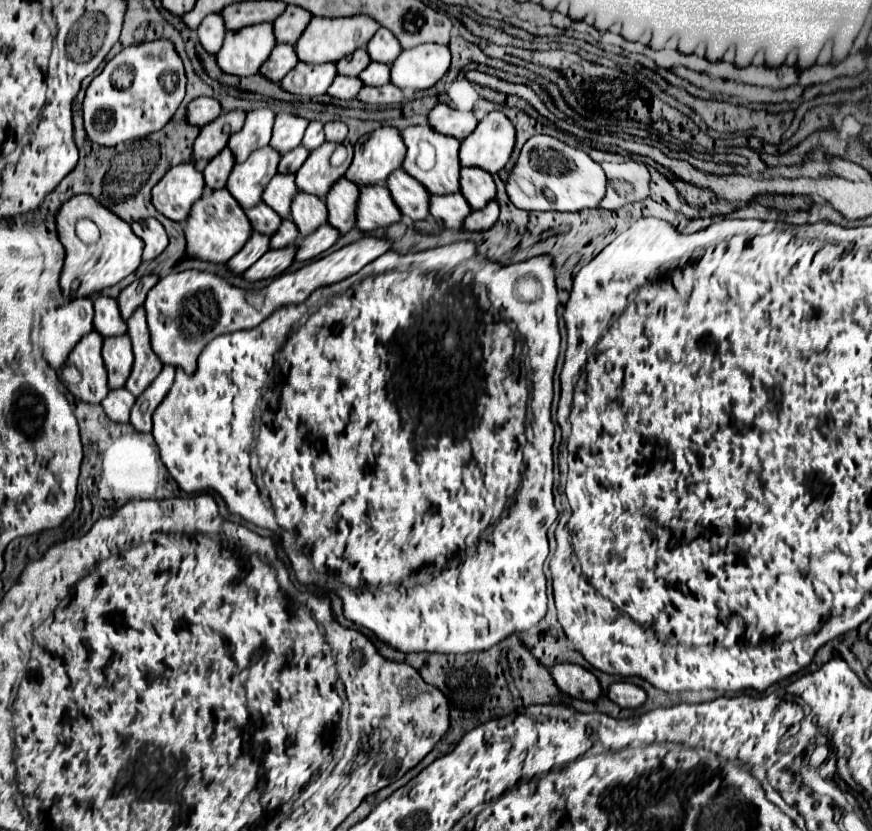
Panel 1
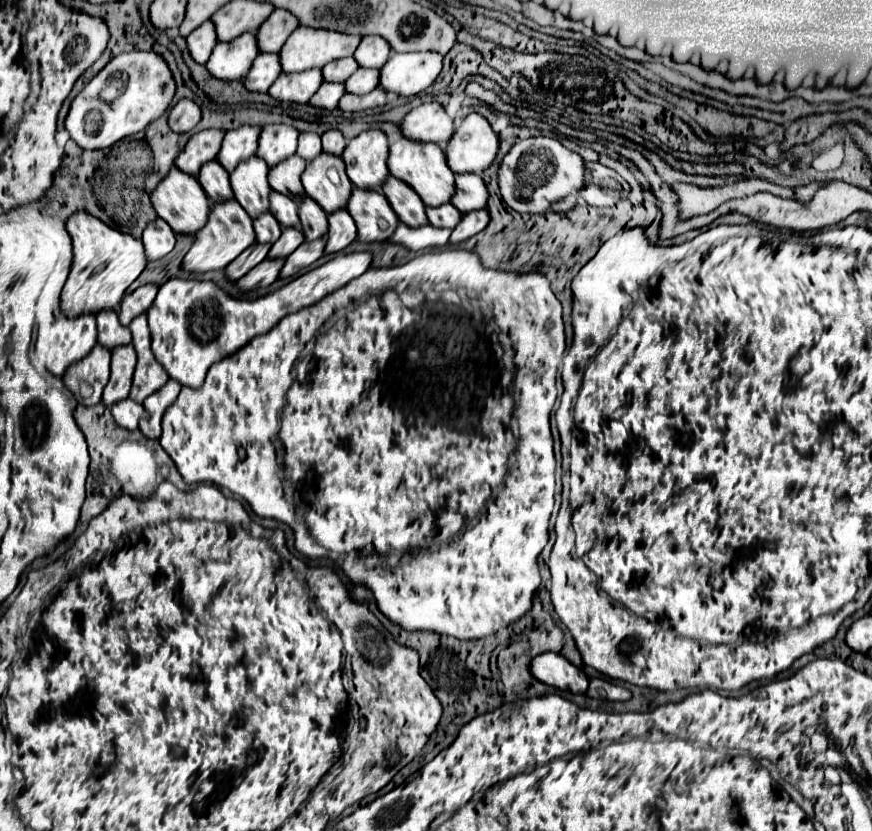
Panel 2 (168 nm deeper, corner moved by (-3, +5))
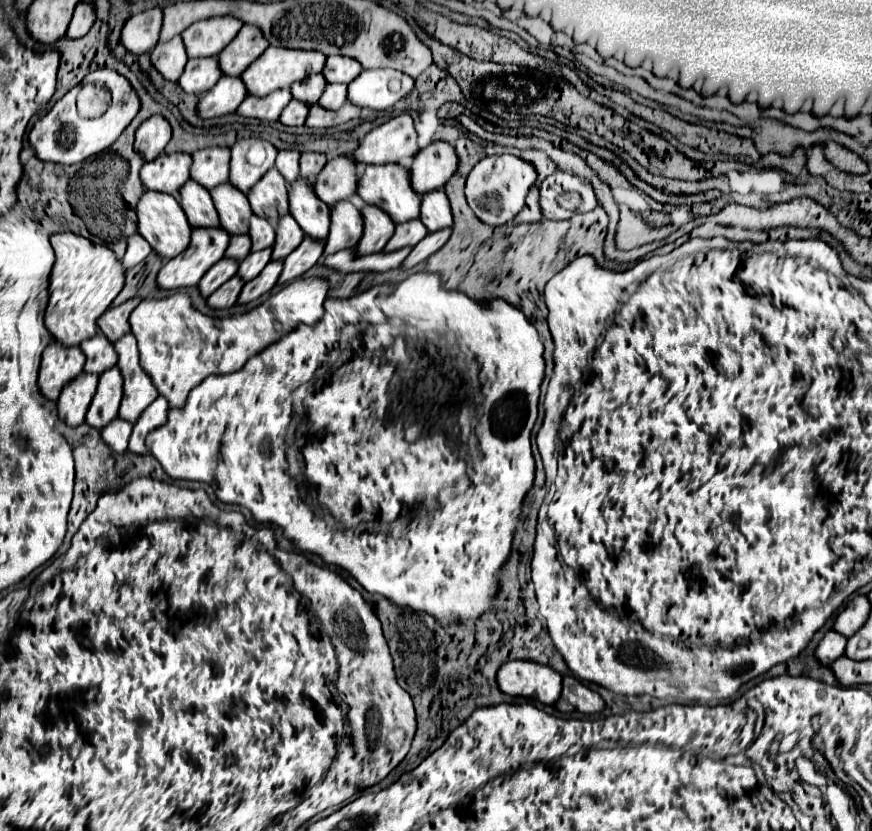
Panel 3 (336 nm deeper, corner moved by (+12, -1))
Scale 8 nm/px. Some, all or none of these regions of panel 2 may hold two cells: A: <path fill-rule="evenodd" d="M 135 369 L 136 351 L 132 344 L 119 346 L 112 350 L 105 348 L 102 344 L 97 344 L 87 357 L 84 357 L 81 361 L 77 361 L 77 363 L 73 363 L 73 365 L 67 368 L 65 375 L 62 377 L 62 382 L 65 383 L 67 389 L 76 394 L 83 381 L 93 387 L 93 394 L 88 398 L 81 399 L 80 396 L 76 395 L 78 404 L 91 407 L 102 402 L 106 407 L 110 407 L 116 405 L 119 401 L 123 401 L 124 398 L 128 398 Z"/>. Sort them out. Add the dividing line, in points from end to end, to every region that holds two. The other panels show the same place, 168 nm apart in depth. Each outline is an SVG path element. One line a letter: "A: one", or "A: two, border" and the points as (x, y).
A: two, border (112, 350), (109, 378), (102, 390), (101, 401)

